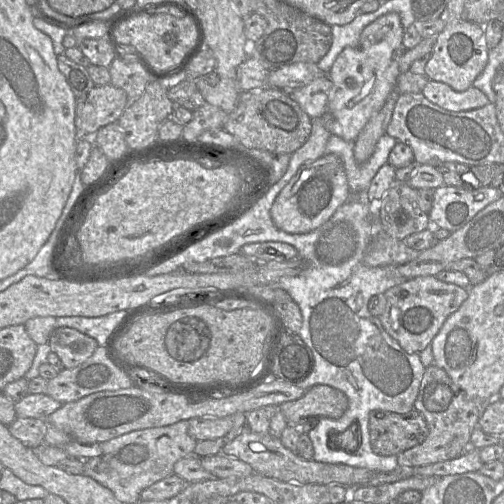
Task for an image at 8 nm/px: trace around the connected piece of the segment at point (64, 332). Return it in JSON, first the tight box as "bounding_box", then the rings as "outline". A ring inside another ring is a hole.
{"bounding_box":[48,327,98,369],"outline":[[[57,327],[51,333],[48,344],[66,369],[85,362],[98,347],[94,338],[70,327]]]}

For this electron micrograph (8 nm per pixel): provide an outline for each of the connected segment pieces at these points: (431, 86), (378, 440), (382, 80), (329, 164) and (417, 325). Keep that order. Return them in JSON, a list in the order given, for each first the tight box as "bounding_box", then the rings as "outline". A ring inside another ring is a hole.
[{"bounding_box":[422,80,490,112],"outline":[[[432,80],[425,85],[422,94],[430,102],[452,112],[474,110],[490,103],[487,96],[473,86],[457,92],[442,82]]]},{"bounding_box":[369,409,429,456],"outline":[[[416,409],[398,414],[382,410],[369,414],[372,451],[382,456],[397,456],[425,441],[429,428]]]},{"bounding_box":[324,13,406,142],"outline":[[[387,13],[363,29],[356,45],[345,48],[337,56],[327,74],[332,87],[324,125],[331,134],[354,142],[370,118],[396,90],[400,75],[399,61],[406,51],[402,43],[403,35],[404,28],[399,14]]]},{"bounding_box":[270,154,350,233],"outline":[[[326,154],[305,163],[281,190],[270,210],[273,223],[291,233],[308,233],[324,224],[335,211],[350,199],[350,189],[340,157]]]},{"bounding_box":[379,276,468,354],"outline":[[[419,276],[408,279],[391,287],[385,293],[386,307],[379,316],[384,330],[394,338],[408,354],[420,353],[431,345],[434,337],[440,331],[447,318],[457,311],[468,298],[468,289],[452,283],[446,283],[436,276]],[[392,306],[398,309],[398,328],[391,324],[390,310]]]}]

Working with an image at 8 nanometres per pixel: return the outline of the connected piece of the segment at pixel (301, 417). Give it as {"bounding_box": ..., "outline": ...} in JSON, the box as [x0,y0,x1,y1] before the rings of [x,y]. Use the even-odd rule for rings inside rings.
{"bounding_box":[279,385,349,425],"outline":[[[315,385],[294,401],[279,405],[288,425],[304,423],[309,418],[340,418],[348,409],[349,400],[340,390],[328,385]]]}

